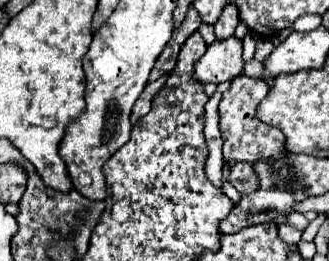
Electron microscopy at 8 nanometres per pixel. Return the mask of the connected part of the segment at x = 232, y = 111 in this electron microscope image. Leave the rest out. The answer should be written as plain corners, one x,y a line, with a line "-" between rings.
235,79
231,89
223,93
223,99
219,103
219,127
223,137
223,159
235,165
237,161
255,163
259,159
275,159
285,153
285,137
275,127
265,127
259,119
255,119
257,105
267,97
269,87
261,79

